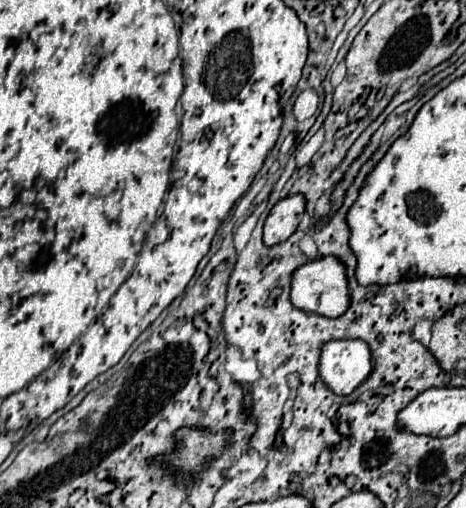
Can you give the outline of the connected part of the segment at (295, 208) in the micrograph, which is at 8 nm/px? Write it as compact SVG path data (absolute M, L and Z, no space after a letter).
M291 194L291 196L279 200L267 216L263 242L267 246L285 242L297 230L303 214L305 214L305 196L303 194Z

